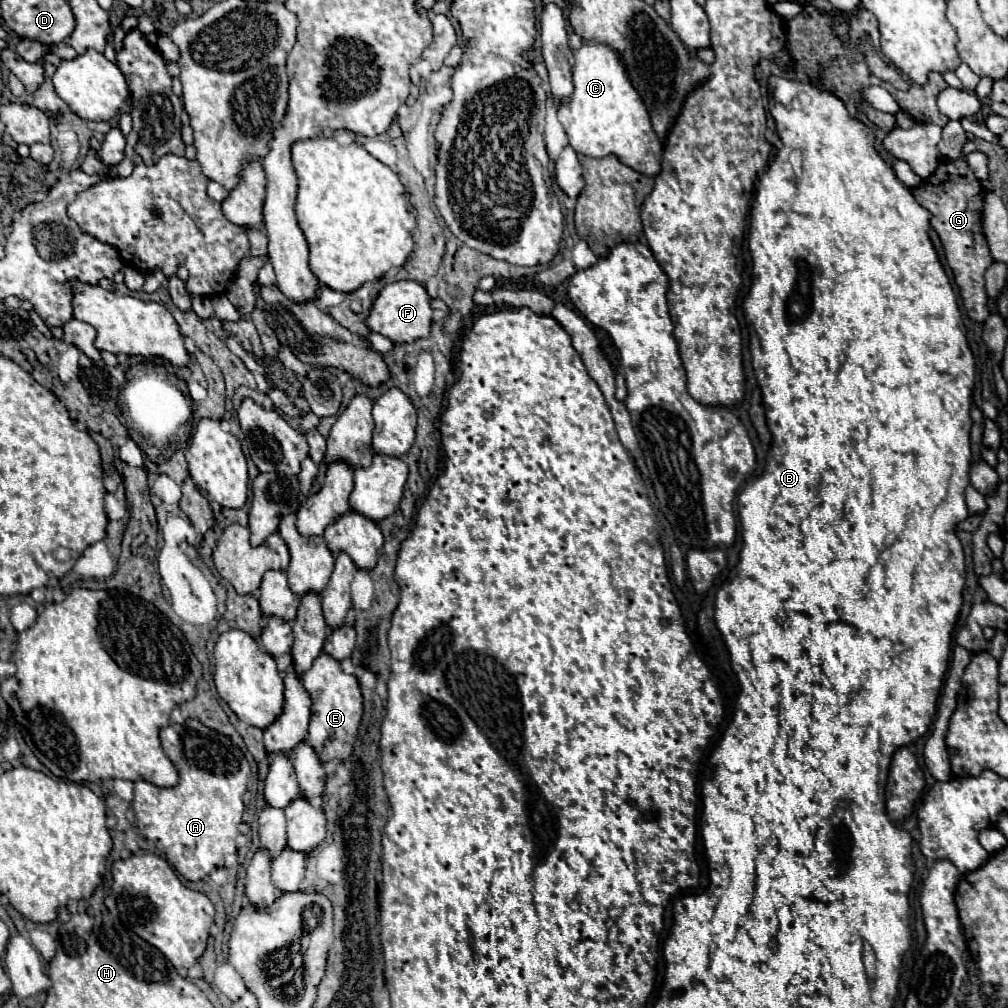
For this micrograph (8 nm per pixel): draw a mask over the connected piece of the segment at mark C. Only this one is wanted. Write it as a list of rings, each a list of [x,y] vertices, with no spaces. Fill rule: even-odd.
[[[582,41],[578,49],[572,49],[572,77],[574,97],[570,97],[570,105],[558,109],[558,121],[562,123],[574,151],[588,157],[614,153],[638,173],[650,177],[660,173],[662,141],[652,129],[642,97],[638,97],[638,91],[630,85],[630,77],[626,77],[620,53],[596,41]]]

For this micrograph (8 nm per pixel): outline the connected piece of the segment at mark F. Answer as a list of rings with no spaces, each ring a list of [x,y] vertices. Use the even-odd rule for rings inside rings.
[[[396,281],[386,285],[370,307],[370,317],[366,317],[366,327],[374,333],[384,335],[392,343],[412,343],[420,337],[428,337],[432,323],[432,307],[430,297],[424,285],[416,281]]]

